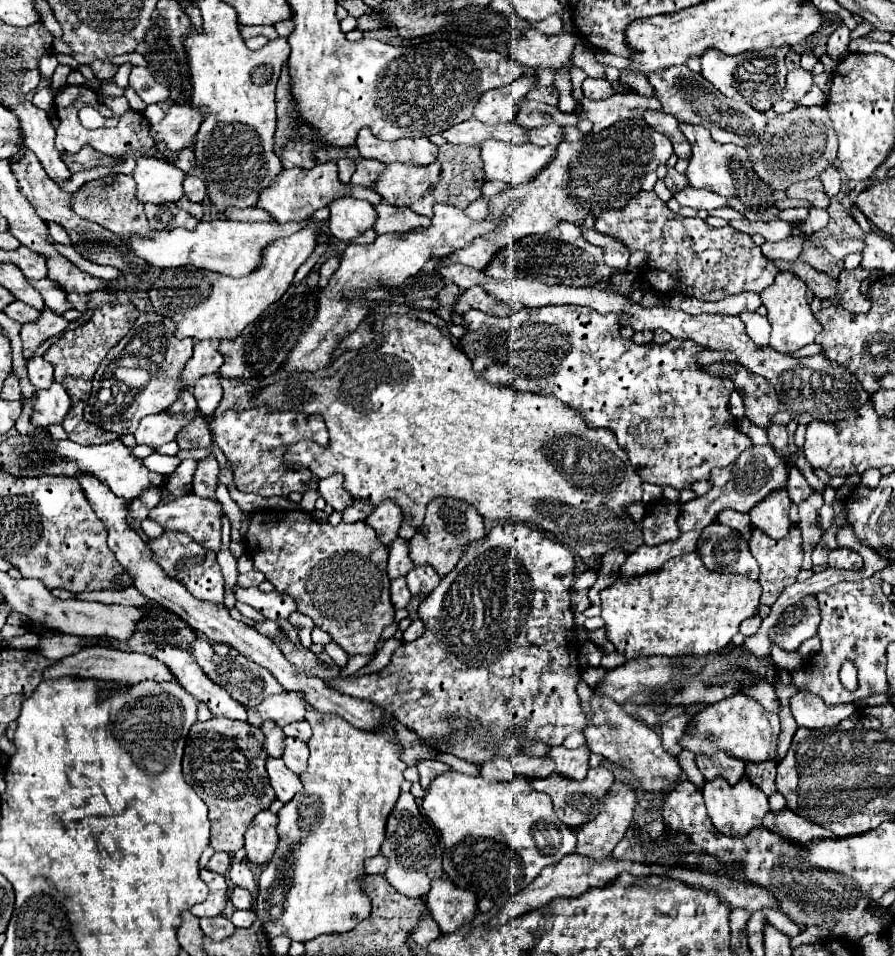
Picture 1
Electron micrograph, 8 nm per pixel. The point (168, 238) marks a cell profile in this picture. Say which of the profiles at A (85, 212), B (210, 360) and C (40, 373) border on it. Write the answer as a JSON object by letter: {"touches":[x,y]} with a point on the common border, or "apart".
{"A":{"touches":[140,235]},"B":"apart","C":"apart"}

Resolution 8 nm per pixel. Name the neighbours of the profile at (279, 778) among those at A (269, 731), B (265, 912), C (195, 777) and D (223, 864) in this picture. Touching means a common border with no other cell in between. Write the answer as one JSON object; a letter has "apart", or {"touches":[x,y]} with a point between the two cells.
{"A":{"touches":[274,757]},"B":{"touches":[298,791]},"C":{"touches":[268,777]},"D":"apart"}

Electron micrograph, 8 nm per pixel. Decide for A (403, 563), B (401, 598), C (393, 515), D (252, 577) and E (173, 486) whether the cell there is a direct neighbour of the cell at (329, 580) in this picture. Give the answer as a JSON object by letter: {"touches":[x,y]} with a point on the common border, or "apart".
{"A":{"touches":[387,564]},"B":{"touches":[390,597]},"C":{"touches":[376,535]},"D":{"touches":[260,572]},"E":"apart"}

